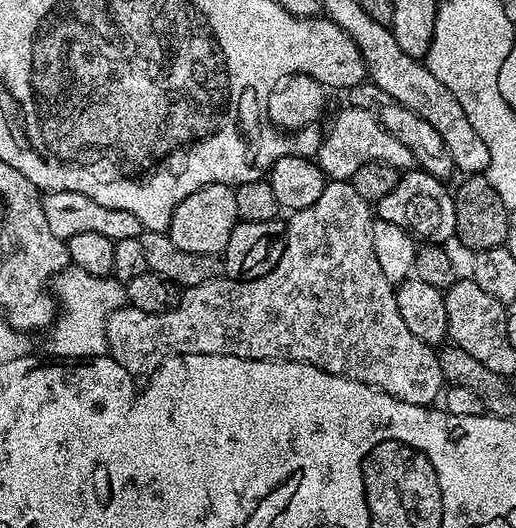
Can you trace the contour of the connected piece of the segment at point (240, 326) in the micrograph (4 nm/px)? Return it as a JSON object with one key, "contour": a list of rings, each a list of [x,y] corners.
{"contour":[[[329,184],[328,189],[322,191],[322,195],[318,195],[318,199],[314,199],[314,203],[289,208],[282,224],[284,226],[284,257],[280,261],[280,266],[273,273],[257,281],[247,283],[237,283],[232,279],[221,279],[185,285],[181,288],[180,296],[177,297],[173,305],[141,305],[139,301],[129,299],[121,305],[113,307],[105,316],[102,328],[107,352],[112,355],[113,353],[121,353],[124,357],[152,357],[151,359],[169,353],[191,353],[193,355],[199,353],[248,353],[252,357],[266,357],[273,361],[310,363],[314,367],[325,369],[345,379],[356,379],[360,372],[364,372],[363,384],[374,393],[389,393],[392,397],[405,396],[409,399],[420,399],[420,396],[432,385],[432,377],[434,378],[432,362],[428,360],[428,350],[421,334],[406,323],[402,323],[398,311],[394,311],[390,273],[389,270],[381,267],[378,259],[374,259],[374,255],[365,241],[365,231],[362,228],[362,205],[356,194],[348,188],[347,184]]]}

